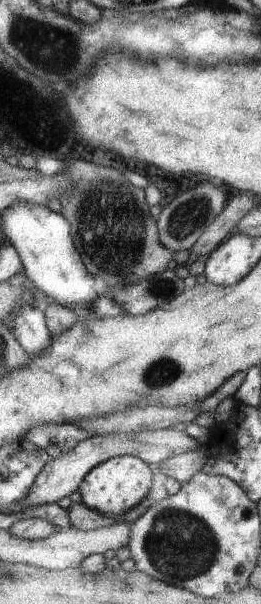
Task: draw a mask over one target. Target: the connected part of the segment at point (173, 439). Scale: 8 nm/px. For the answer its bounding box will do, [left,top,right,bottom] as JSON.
[17,429,216,512]

